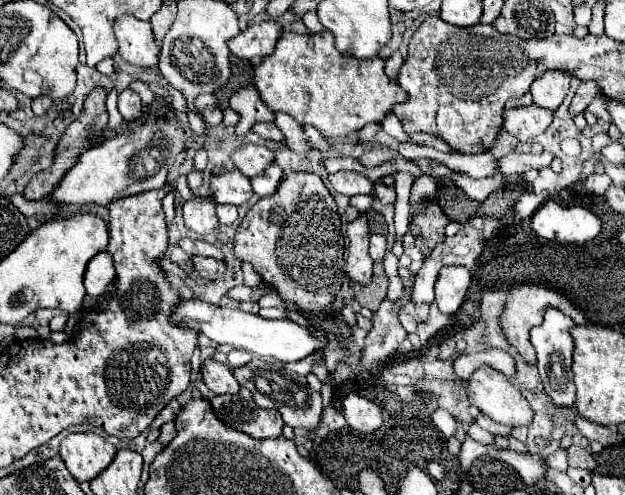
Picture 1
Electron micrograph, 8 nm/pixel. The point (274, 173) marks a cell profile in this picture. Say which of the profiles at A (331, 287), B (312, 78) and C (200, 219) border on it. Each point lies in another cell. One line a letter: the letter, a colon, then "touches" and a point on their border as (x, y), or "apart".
A: touches (276, 187)
B: apart
C: apart

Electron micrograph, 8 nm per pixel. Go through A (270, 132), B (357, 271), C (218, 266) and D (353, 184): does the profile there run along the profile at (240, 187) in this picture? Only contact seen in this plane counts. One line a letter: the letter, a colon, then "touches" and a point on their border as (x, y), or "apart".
A: apart
B: apart
C: apart
D: apart

